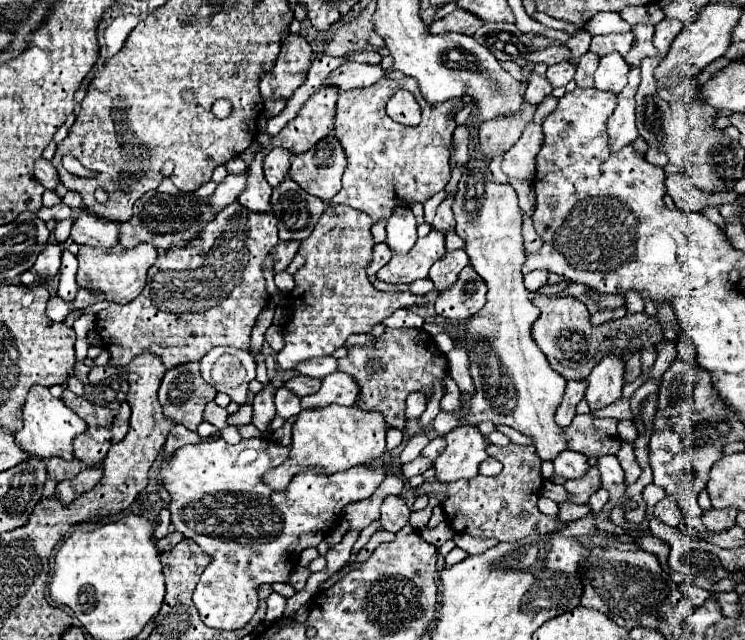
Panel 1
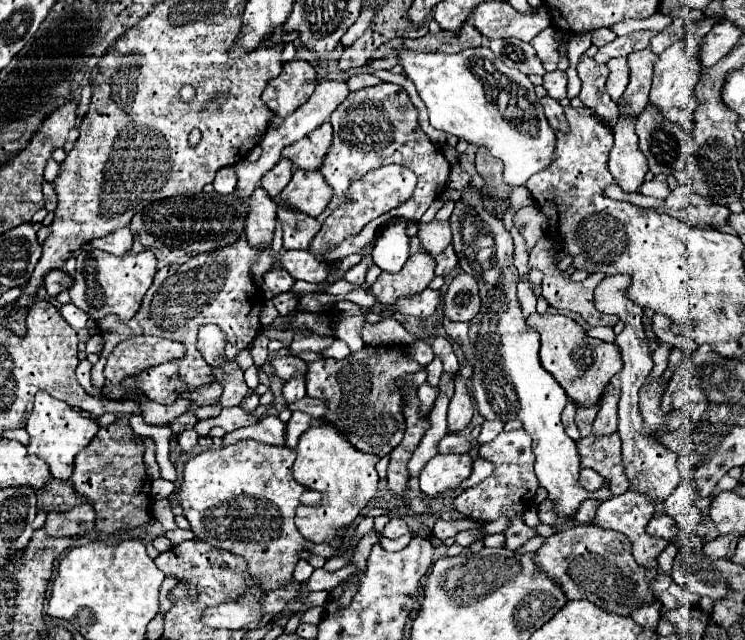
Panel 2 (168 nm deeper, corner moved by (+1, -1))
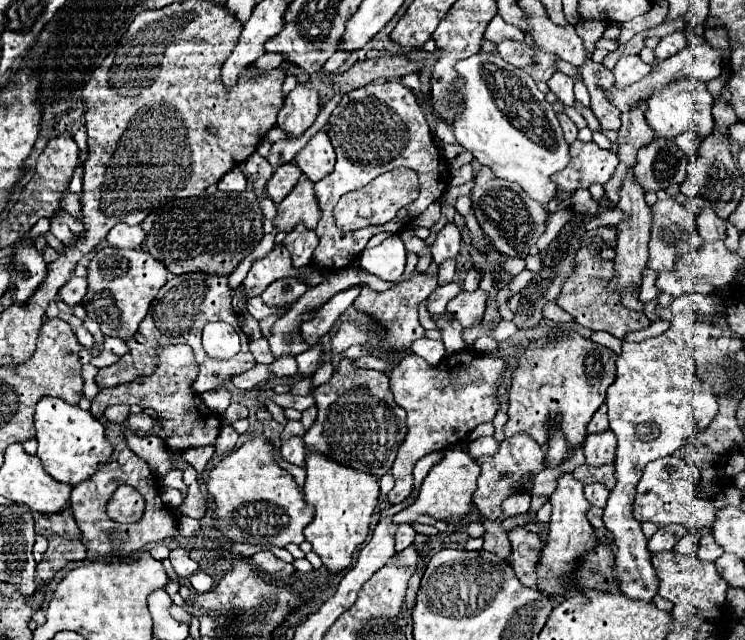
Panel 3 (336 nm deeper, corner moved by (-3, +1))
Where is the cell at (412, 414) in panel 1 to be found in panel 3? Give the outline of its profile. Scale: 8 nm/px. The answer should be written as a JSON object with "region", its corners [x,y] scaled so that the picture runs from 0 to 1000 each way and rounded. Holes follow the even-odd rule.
{"region":[[[573,527],[560,530],[560,533],[552,539],[552,548],[554,548],[557,555],[568,558],[579,573],[584,573],[584,570],[597,558],[595,533],[581,533],[581,530],[573,530]]]}

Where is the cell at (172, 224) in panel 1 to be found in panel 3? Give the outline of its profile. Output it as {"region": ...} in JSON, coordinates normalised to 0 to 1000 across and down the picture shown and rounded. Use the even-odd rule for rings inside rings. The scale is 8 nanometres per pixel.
{"region":[[[291,298],[275,308],[251,308],[227,314],[203,330],[189,348],[195,377],[189,389],[216,408],[230,427],[313,427],[323,405],[350,377],[350,327],[340,298],[302,302]]]}

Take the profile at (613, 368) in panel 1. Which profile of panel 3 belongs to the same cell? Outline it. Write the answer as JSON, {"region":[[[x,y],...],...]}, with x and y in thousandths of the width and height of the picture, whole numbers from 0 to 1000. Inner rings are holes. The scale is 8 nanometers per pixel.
{"region":[[[817,670],[804,677],[791,677],[783,692],[788,723],[796,723],[796,727],[812,727],[823,720],[826,698],[828,698],[828,683]]]}

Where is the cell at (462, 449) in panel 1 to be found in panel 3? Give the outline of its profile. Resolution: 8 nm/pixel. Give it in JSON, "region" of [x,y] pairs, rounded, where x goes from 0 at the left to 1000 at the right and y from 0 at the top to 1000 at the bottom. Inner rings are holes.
{"region":[[[613,702],[600,705],[597,714],[587,727],[581,727],[576,742],[570,745],[560,783],[536,802],[530,802],[526,808],[528,816],[554,817],[554,811],[560,811],[562,805],[579,805],[589,814],[603,814],[603,817],[621,811],[632,798],[632,777],[635,777],[635,767],[640,764],[643,739],[646,739],[646,730],[630,708],[613,705]]]}

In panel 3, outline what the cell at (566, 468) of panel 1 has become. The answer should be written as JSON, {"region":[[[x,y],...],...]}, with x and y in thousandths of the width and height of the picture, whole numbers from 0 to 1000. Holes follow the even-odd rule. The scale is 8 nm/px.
{"region":[[[799,752],[799,755],[785,758],[785,777],[791,780],[793,789],[812,792],[812,786],[815,786],[815,780],[817,780],[817,764],[815,764],[809,755]]]}

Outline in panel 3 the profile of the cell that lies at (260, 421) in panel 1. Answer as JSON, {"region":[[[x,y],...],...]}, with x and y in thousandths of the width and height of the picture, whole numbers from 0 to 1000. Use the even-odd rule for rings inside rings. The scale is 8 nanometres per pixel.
{"region":[[[391,680],[391,683],[380,686],[377,711],[383,720],[407,730],[409,727],[409,692],[407,692],[407,686],[401,680]]]}

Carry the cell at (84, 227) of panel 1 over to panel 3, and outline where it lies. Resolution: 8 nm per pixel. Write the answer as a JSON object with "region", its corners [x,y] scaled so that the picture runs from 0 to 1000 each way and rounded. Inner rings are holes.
{"region":[[[160,348],[154,352],[149,361],[146,361],[146,370],[144,370],[144,380],[149,386],[157,386],[157,389],[181,389],[192,380],[192,358],[184,352],[184,355],[173,355],[168,348]]]}

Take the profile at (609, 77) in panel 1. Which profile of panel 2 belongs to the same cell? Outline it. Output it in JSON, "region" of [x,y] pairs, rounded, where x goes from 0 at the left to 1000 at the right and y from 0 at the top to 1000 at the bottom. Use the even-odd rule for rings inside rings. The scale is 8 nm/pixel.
{"region":[[[820,92],[815,98],[817,105],[817,123],[815,123],[815,145],[823,158],[828,158],[839,136],[842,136],[842,127],[844,127],[844,105],[842,105],[842,92]]]}

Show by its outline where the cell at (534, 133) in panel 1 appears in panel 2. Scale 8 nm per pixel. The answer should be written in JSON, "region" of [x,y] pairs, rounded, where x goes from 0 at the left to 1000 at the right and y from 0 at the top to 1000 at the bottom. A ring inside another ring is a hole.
{"region":[[[624,77],[611,86],[538,80],[536,98],[570,158],[579,195],[659,236],[678,258],[678,286],[705,289],[713,273],[742,255],[745,205],[734,192],[715,130],[667,92],[659,77]]]}

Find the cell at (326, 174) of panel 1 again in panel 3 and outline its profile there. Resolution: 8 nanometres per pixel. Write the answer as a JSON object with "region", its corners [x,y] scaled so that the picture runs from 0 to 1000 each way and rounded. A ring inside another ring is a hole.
{"region":[[[404,280],[391,302],[372,320],[372,339],[366,342],[372,361],[388,361],[396,348],[407,345],[415,358],[420,358],[431,339],[431,327],[423,305],[423,286],[415,280]]]}

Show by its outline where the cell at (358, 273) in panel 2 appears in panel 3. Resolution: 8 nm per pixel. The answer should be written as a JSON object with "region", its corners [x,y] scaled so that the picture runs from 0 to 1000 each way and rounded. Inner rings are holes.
{"region":[[[474,445],[474,448],[468,448],[468,452],[463,452],[463,455],[452,458],[452,461],[447,461],[439,473],[434,473],[415,502],[404,505],[407,530],[415,539],[423,539],[431,530],[431,523],[436,523],[447,511],[447,505],[452,502],[452,495],[466,480],[474,477],[474,470],[482,464],[485,452],[487,452],[487,445]]]}

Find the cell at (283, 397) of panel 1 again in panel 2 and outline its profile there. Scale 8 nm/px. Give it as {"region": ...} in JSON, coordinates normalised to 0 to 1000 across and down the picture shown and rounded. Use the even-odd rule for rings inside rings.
{"region":[[[399,586],[383,598],[380,623],[385,630],[393,630],[393,627],[401,627],[407,620],[409,620],[409,586]]]}

